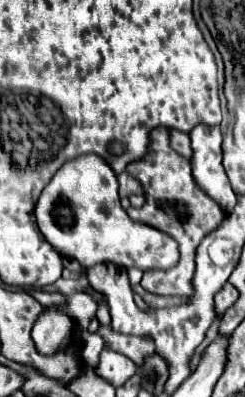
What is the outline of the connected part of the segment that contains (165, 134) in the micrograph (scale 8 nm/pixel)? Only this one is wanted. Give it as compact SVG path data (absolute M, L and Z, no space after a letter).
M159 126L151 130L149 134L149 146L147 154L127 166L127 172L135 176L143 188L145 188L145 206L143 208L131 208L127 210L129 218L135 222L151 224L169 236L173 236L179 244L181 258L175 268L167 272L145 272L141 286L155 294L177 294L177 296L191 296L191 276L195 272L195 250L199 242L215 230L223 222L223 214L219 206L213 200L207 200L207 196L195 186L191 180L191 164L187 158L179 156L169 146L169 130Z

